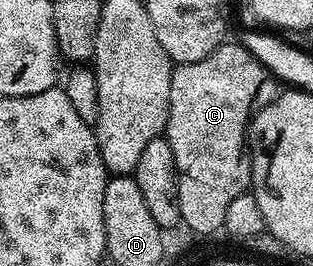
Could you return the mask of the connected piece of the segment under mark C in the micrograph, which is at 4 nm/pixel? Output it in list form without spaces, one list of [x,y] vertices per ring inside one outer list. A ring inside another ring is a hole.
[[[224,43],[218,49],[213,50],[205,59],[197,63],[185,63],[175,65],[171,70],[171,86],[169,87],[169,115],[167,116],[167,127],[165,136],[169,147],[173,147],[173,159],[175,160],[175,175],[178,177],[177,183],[177,203],[181,207],[181,222],[188,225],[195,235],[201,233],[215,233],[220,228],[226,226],[225,211],[229,211],[229,203],[237,199],[237,195],[248,192],[251,183],[251,158],[249,156],[249,122],[253,116],[251,104],[255,101],[255,96],[263,89],[263,84],[269,81],[269,74],[263,68],[263,64],[251,54],[242,43]]]

